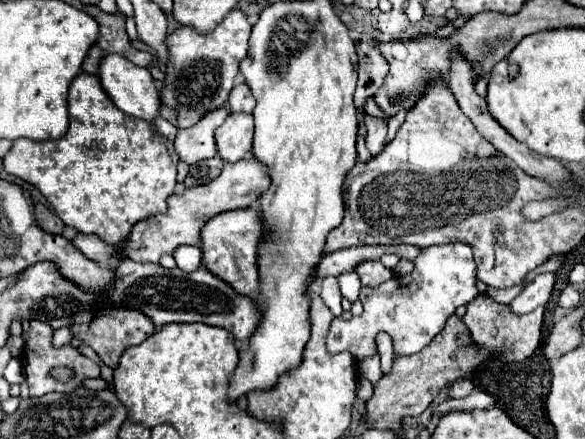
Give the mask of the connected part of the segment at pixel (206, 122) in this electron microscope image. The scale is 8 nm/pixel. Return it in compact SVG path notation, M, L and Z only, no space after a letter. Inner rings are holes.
M227 107L213 109L211 113L205 113L203 119L199 119L193 127L181 129L175 139L175 151L185 163L197 163L209 157L217 155L215 149L215 129L227 119L231 111Z

